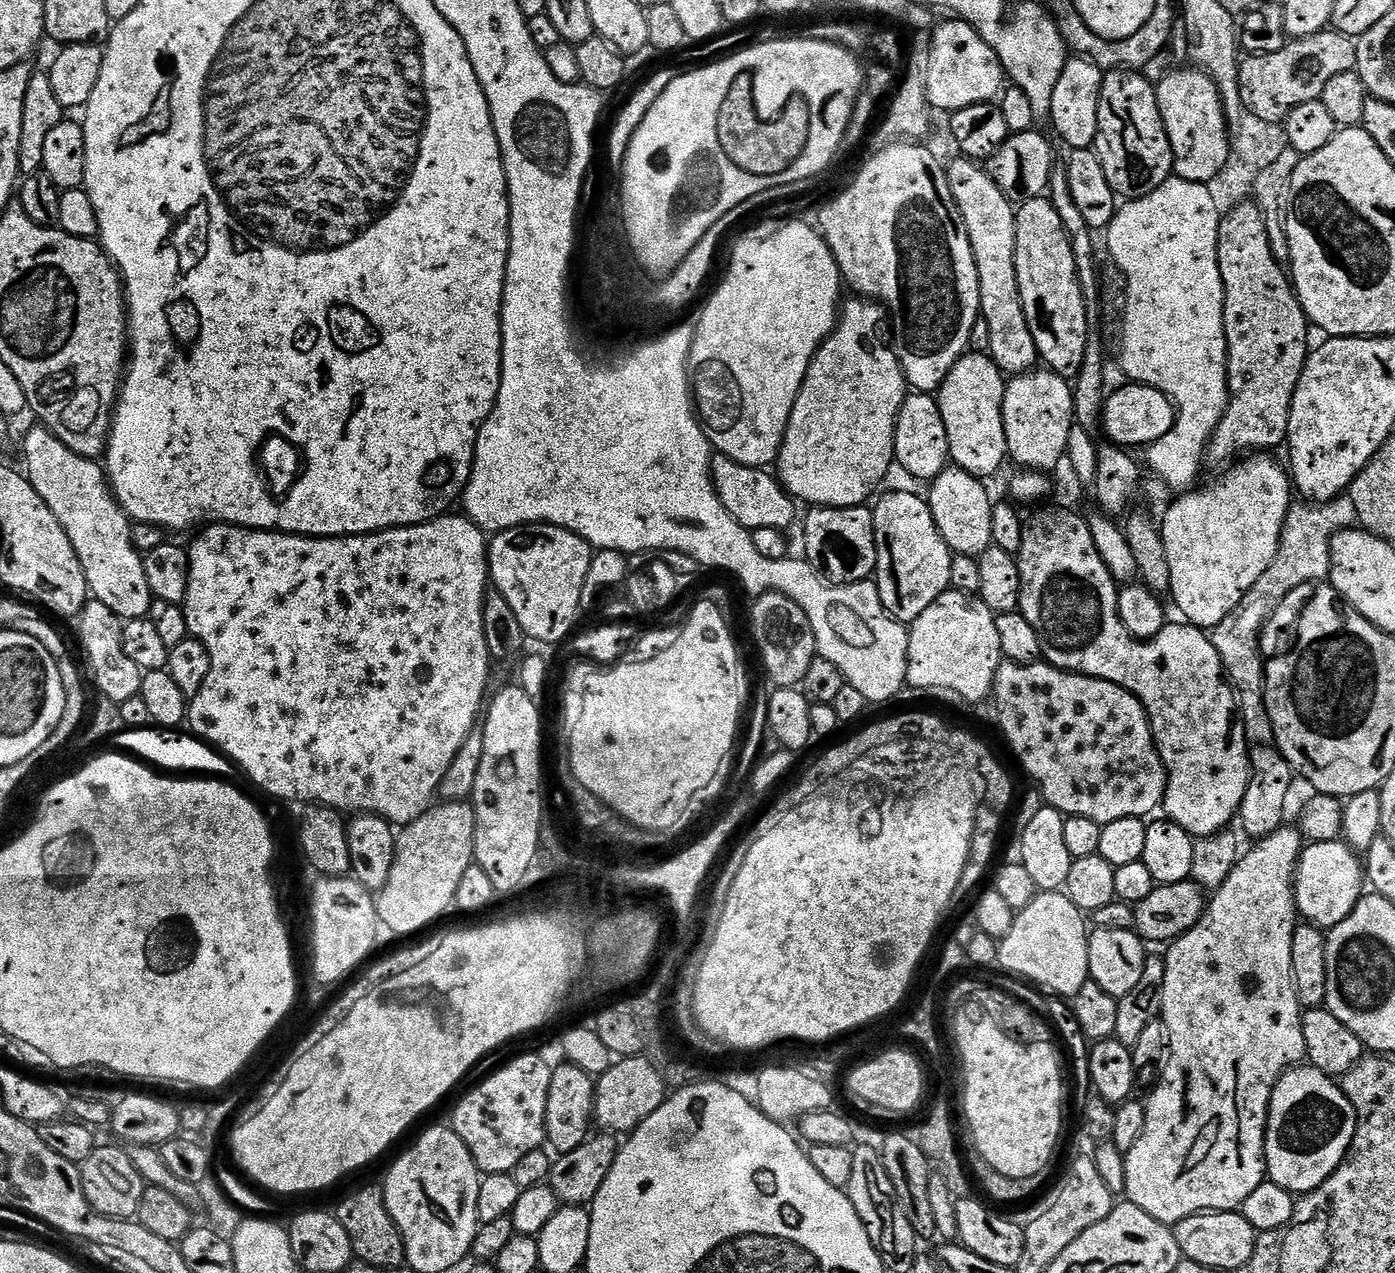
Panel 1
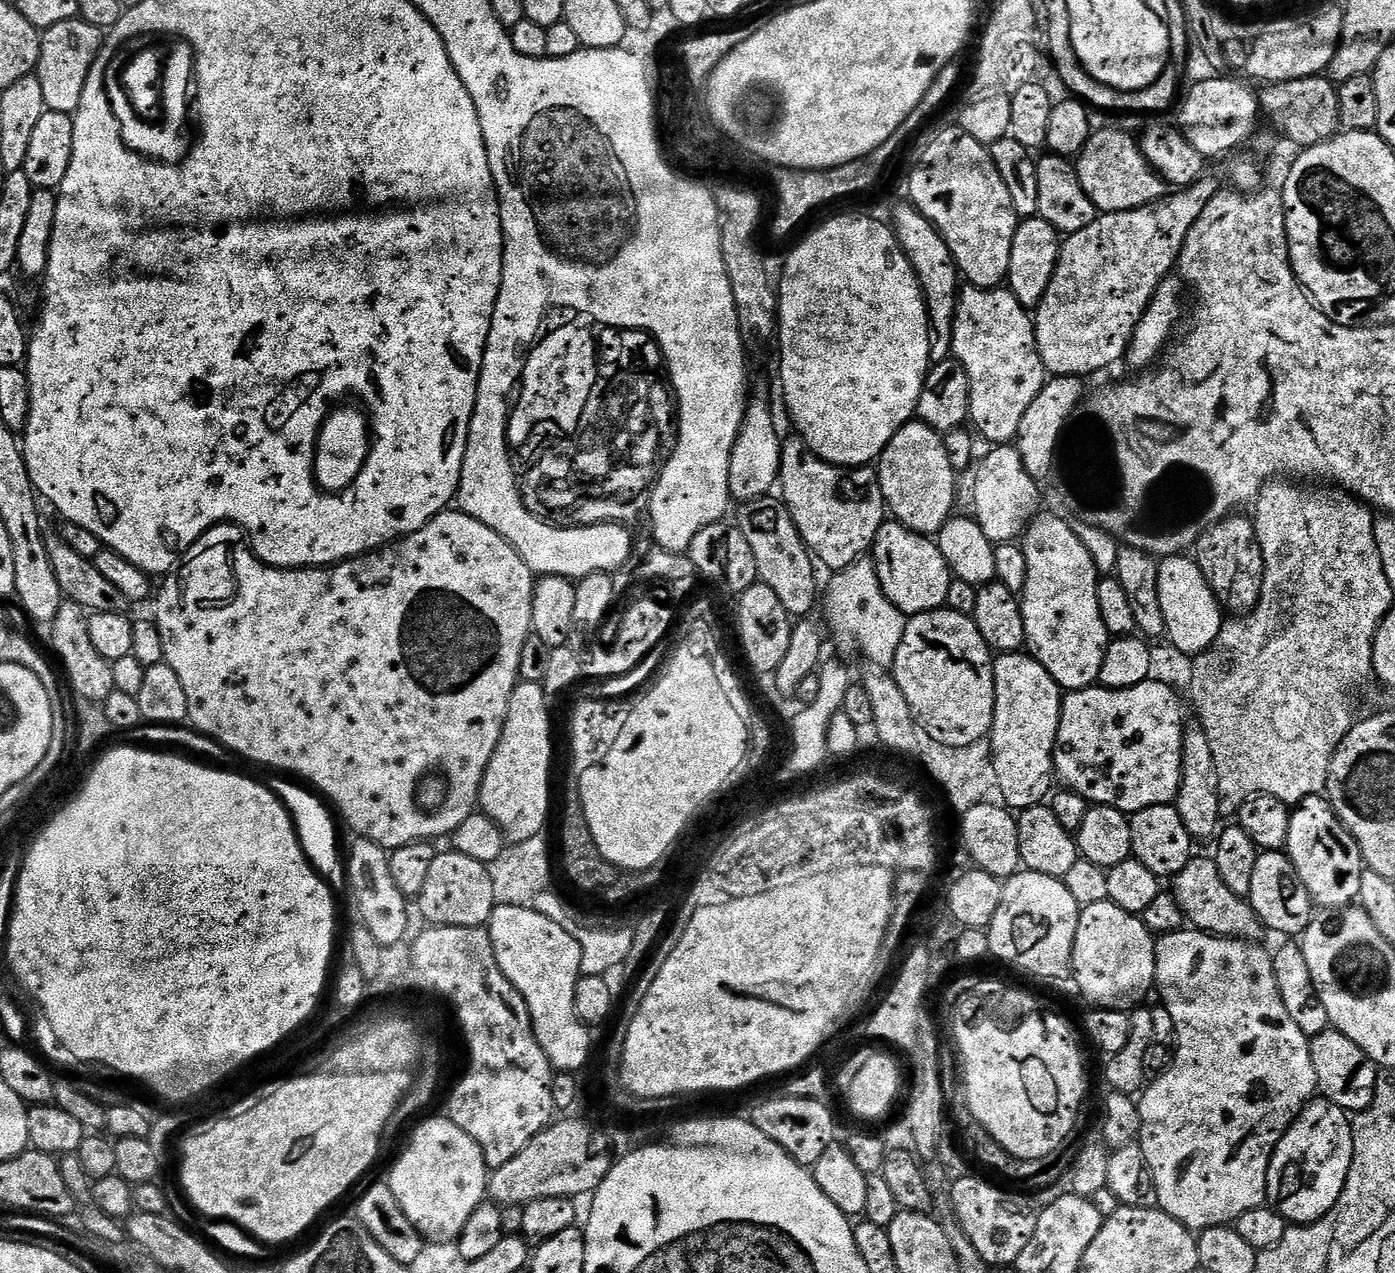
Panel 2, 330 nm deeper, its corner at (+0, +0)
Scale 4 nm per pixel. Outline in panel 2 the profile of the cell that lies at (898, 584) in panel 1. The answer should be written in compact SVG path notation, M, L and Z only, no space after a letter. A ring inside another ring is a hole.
M889 519L876 535L876 543L870 549L876 562L876 573L882 582L886 598L905 617L933 612L948 603L950 586L954 579L939 543L925 533L907 528L899 520Z

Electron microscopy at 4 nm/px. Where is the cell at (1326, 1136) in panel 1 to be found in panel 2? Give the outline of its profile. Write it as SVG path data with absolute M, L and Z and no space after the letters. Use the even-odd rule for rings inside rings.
M1323 1098L1305 1104L1286 1134L1276 1144L1268 1162L1271 1207L1296 1226L1321 1220L1338 1202L1354 1158L1354 1134L1349 1113Z

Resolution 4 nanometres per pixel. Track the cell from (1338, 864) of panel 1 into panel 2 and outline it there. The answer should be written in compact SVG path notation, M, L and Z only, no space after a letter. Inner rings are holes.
M1261 851L1256 857L1254 866L1254 882L1247 899L1264 923L1265 929L1276 932L1285 932L1285 937L1299 937L1308 929L1314 915L1314 901L1310 890L1302 882L1294 862L1283 851Z

